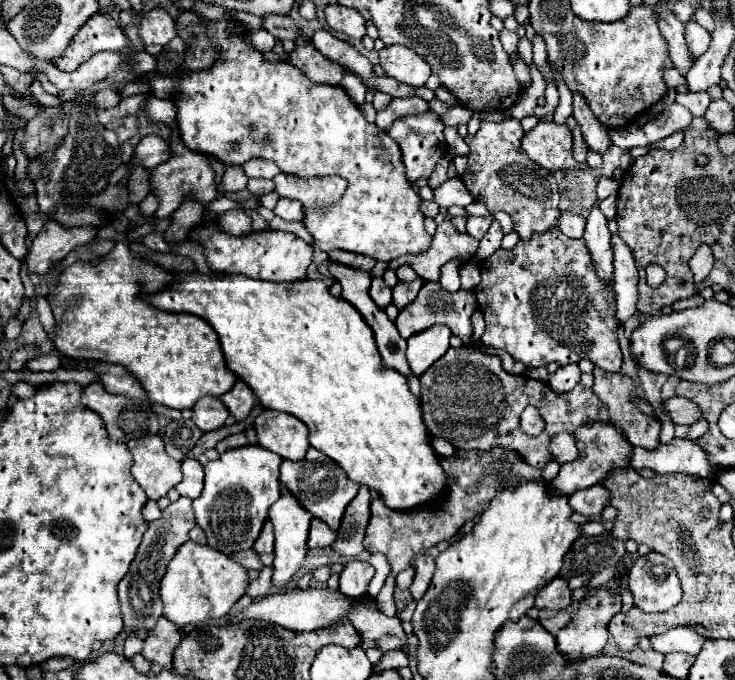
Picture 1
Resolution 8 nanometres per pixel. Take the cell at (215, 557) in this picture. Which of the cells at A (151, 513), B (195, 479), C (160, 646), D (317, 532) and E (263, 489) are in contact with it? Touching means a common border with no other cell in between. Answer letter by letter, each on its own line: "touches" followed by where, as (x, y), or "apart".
A: apart
B: apart
C: touches (171, 621)
D: apart
E: touches (218, 549)

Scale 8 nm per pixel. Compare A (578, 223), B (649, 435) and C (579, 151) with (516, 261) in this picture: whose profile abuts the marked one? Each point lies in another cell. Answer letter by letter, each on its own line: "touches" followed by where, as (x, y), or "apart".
A: touches (567, 235)
B: touches (605, 370)
C: apart

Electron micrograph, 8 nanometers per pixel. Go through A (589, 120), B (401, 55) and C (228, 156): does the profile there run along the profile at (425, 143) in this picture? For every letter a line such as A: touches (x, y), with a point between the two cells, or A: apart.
A: apart
B: apart
C: touches (400, 156)

